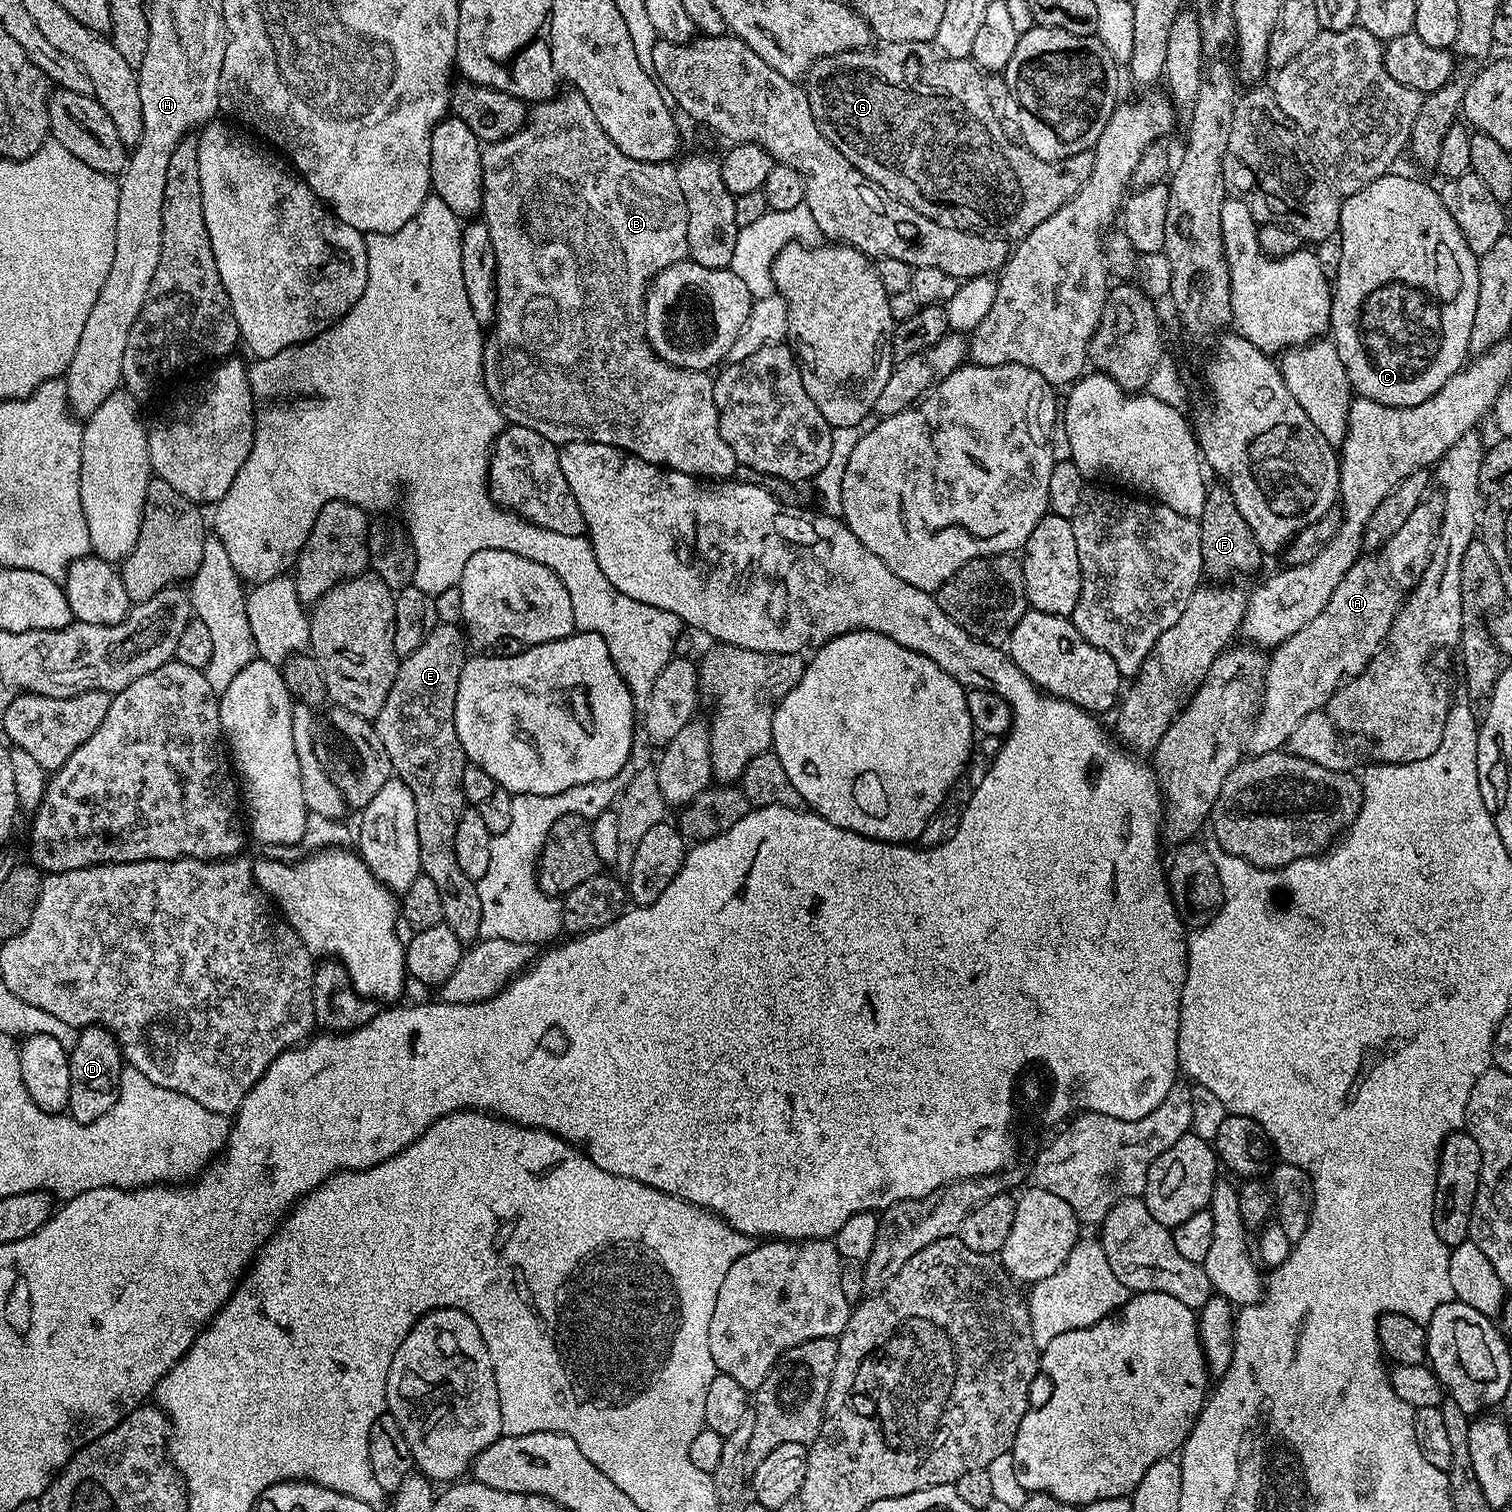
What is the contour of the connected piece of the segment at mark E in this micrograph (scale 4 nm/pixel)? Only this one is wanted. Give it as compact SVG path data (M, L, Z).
M439 622L430 630L426 642L414 654L400 660L394 674L394 686L382 702L382 710L374 717L376 732L390 754L392 771L414 794L418 810L418 854L420 870L434 881L442 898L444 924L458 934L462 942L480 936L482 901L478 898L477 881L466 878L454 855L454 826L464 812L462 770L464 751L454 730L454 698L458 694L458 678L466 659L466 636L455 624Z

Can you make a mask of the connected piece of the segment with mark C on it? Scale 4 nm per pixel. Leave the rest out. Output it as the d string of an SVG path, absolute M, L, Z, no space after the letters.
M1389 174L1370 182L1358 194L1354 194L1349 204L1340 210L1340 238L1341 265L1332 290L1332 327L1330 339L1335 344L1338 355L1345 366L1346 374L1353 389L1359 395L1370 398L1374 402L1382 402L1386 406L1418 406L1426 402L1452 377L1454 370L1464 367L1470 353L1470 326L1474 326L1474 309L1478 306L1478 266L1477 257L1473 256L1470 246L1466 246L1466 238L1462 238L1462 230L1458 230L1458 222L1450 218L1450 210L1442 206L1442 198L1435 187L1423 184L1420 180L1411 180L1408 176Z

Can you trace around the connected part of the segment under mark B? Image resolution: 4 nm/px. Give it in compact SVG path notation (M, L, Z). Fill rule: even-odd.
M575 90L557 94L550 100L539 101L527 113L527 120L516 133L504 141L484 144L482 148L482 190L484 206L482 223L490 230L490 242L494 242L496 259L496 289L498 306L496 323L484 341L484 381L490 390L490 398L498 406L508 424L526 426L526 430L538 430L542 438L563 446L575 440L593 440L630 452L640 460L669 468L697 478L719 482L731 477L738 465L734 450L722 438L714 406L713 377L708 372L695 372L689 368L676 368L654 354L644 338L644 293L652 279L666 266L674 266L688 256L688 211L678 190L676 169L671 163L651 164L630 158L610 142L606 130L598 126L590 102Z

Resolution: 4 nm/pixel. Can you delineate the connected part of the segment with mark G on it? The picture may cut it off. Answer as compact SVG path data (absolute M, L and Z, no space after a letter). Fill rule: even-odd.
M898 42L897 44L884 44L877 52L873 50L857 50L854 52L839 52L827 56L813 64L806 77L806 91L810 110L818 130L822 130L825 138L844 155L851 164L866 178L873 180L882 190L898 198L906 206L918 210L926 218L937 220L942 226L951 228L966 228L973 232L990 236L1002 236L1009 241L1016 242L1028 236L1034 226L1042 226L1046 218L1050 218L1063 204L1070 202L1074 194L1085 191L1088 179L1092 177L1091 151L1074 154L1062 161L1042 161L1036 158L1023 143L1012 141L1013 137L1005 131L1004 125L995 116L990 106L989 95L986 94L985 73L972 63L971 59L959 60L943 55L935 43L932 42Z

